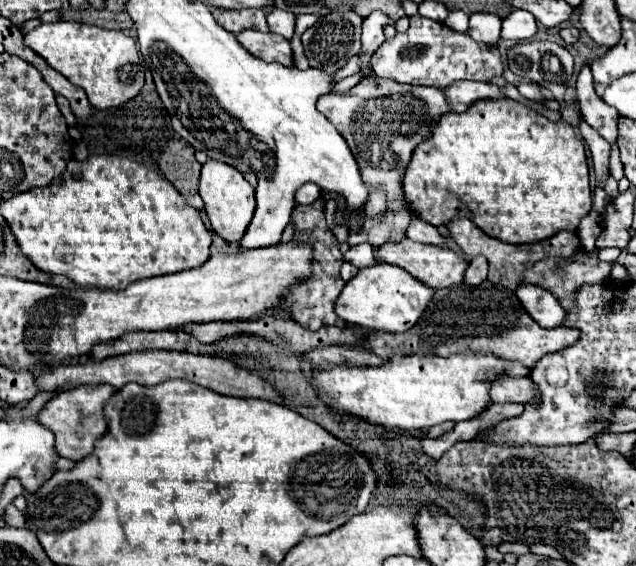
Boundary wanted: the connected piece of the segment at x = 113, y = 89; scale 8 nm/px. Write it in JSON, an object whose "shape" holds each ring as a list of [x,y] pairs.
{"shape":[[[60,20],[54,24],[36,26],[24,36],[24,44],[40,54],[70,82],[76,82],[76,86],[86,92],[90,104],[98,110],[120,106],[136,98],[144,86],[144,66],[140,64],[136,40],[120,30]]]}

